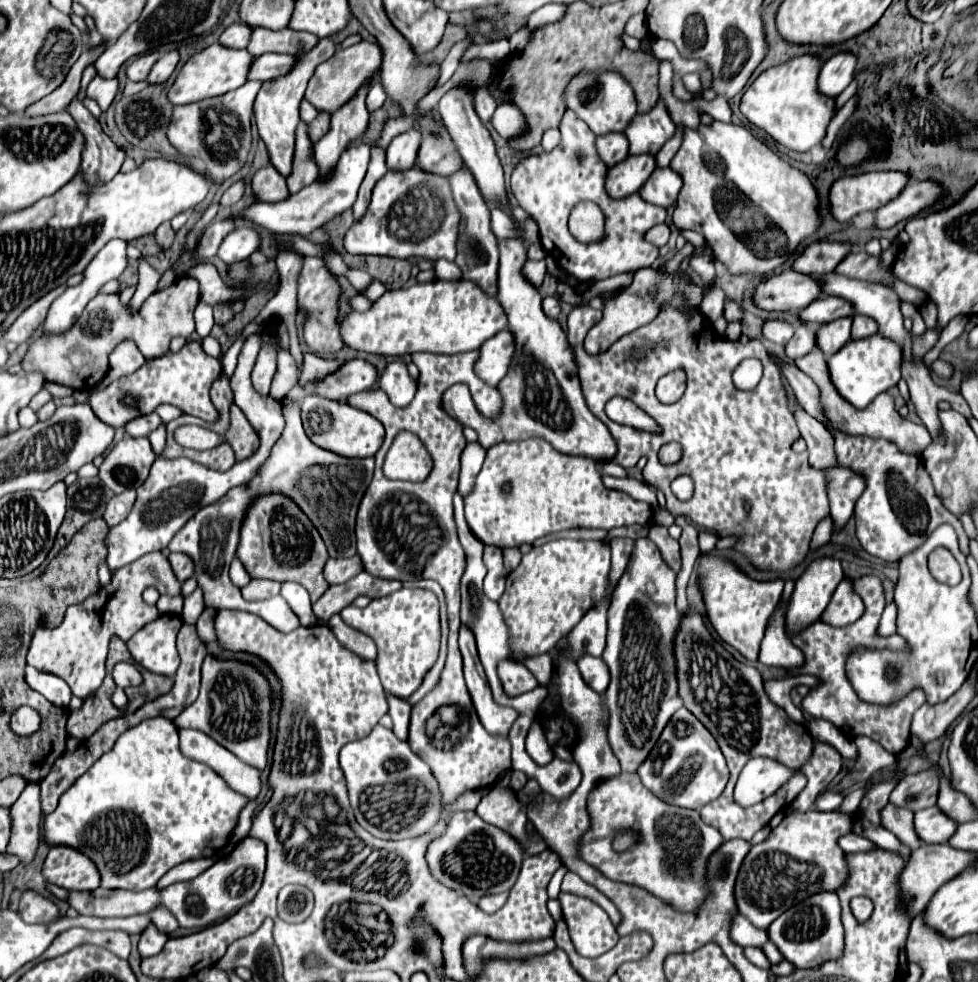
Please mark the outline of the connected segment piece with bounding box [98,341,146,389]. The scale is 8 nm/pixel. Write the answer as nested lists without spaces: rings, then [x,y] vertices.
[[[122,341],[116,345],[116,349],[110,353],[110,371],[98,385],[98,389],[110,385],[110,381],[116,381],[118,377],[126,373],[134,373],[138,367],[142,367],[146,359],[142,357],[134,341]]]

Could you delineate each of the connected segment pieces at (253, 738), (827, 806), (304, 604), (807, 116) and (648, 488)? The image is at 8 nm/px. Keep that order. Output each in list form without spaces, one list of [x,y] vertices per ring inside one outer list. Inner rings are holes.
[[[206,657],[201,667],[200,695],[174,719],[174,725],[178,729],[198,729],[224,745],[244,763],[266,767],[270,747],[270,711],[272,689],[268,679],[256,667],[236,659]],[[238,693],[250,693],[248,705],[244,705],[242,701],[242,705],[238,707]]]
[[[840,793],[820,795],[818,801],[816,801],[816,809],[818,809],[818,811],[836,811],[842,801],[844,801],[844,795],[840,795]]]
[[[294,581],[283,582],[280,595],[292,607],[292,611],[298,615],[302,625],[314,625],[316,623],[316,617],[314,617],[312,607],[310,607],[308,591],[300,583],[294,583]]]
[[[806,53],[762,71],[742,95],[742,115],[792,151],[810,151],[814,145],[820,145],[826,137],[828,123],[836,115],[836,99],[824,97],[818,91],[818,73],[822,65],[822,57]]]
[[[604,475],[602,481],[604,481],[606,487],[613,487],[613,489],[623,491],[635,500],[648,503],[652,508],[658,507],[656,489],[646,481],[638,481],[634,477],[618,478],[608,475]]]

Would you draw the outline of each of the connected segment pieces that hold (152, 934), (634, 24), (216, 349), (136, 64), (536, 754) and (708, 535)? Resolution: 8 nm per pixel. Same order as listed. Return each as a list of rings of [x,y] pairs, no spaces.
[[[150,925],[150,927],[142,933],[140,943],[138,943],[138,953],[140,953],[140,957],[146,959],[146,957],[152,957],[152,955],[160,953],[166,941],[168,941],[168,935],[166,935],[166,933],[160,933],[154,925]]]
[[[638,13],[638,15],[634,15],[630,21],[628,21],[628,25],[626,25],[626,29],[624,29],[630,37],[636,37],[636,39],[642,39],[646,33],[648,33],[648,25],[646,25],[646,13]]]
[[[207,336],[202,340],[201,344],[205,353],[217,359],[221,358],[221,346],[217,340]]]
[[[156,51],[136,57],[128,67],[128,79],[130,81],[146,81],[146,77],[148,77],[150,69],[154,67],[154,63],[158,61],[158,57],[160,57],[160,53],[156,53]]]
[[[538,721],[532,723],[530,731],[528,731],[528,737],[526,737],[526,751],[528,755],[538,763],[538,765],[546,765],[554,759],[548,743],[546,743],[546,737],[544,737],[544,731],[542,731],[542,725]]]
[[[700,531],[700,551],[702,553],[710,553],[714,547],[716,547],[716,541],[718,541],[718,535],[712,533],[712,531]]]

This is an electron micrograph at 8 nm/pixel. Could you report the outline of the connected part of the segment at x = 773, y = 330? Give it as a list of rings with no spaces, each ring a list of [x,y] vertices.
[[[766,321],[762,331],[770,341],[774,341],[778,345],[786,345],[790,341],[790,337],[794,335],[794,327],[786,321]]]

